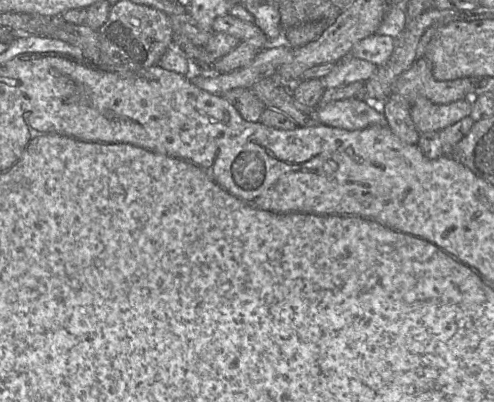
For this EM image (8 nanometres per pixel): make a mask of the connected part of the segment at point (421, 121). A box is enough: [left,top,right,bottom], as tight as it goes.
[411,97,473,133]

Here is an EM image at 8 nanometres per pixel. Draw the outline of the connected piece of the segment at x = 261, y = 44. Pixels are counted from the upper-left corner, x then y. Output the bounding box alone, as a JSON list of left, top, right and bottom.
[212,11,269,50]

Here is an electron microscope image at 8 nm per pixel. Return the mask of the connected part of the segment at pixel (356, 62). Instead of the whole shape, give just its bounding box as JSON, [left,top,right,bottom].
[321,55,378,89]

